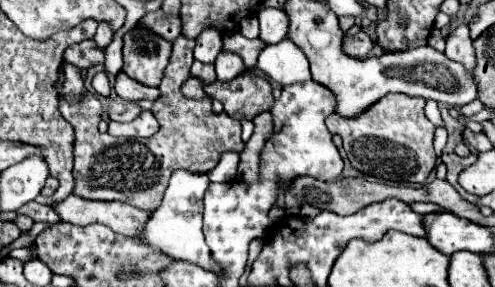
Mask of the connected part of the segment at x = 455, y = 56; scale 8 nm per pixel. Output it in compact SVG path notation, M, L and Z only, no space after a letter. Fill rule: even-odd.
M458 25L448 37L446 37L446 55L452 61L458 61L464 65L464 69L472 75L476 67L476 51L470 39L468 25Z

